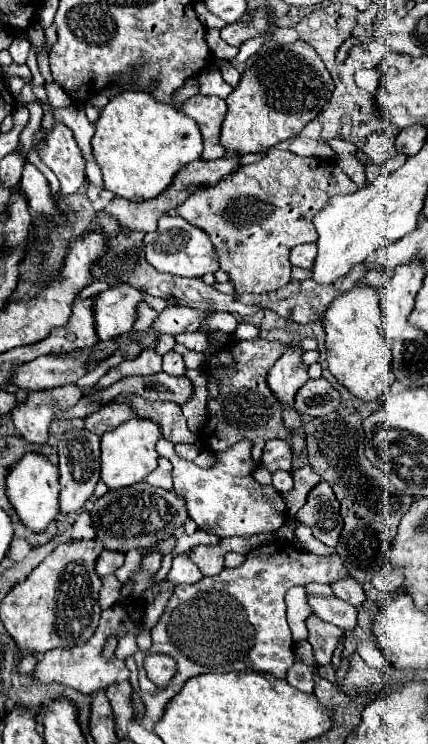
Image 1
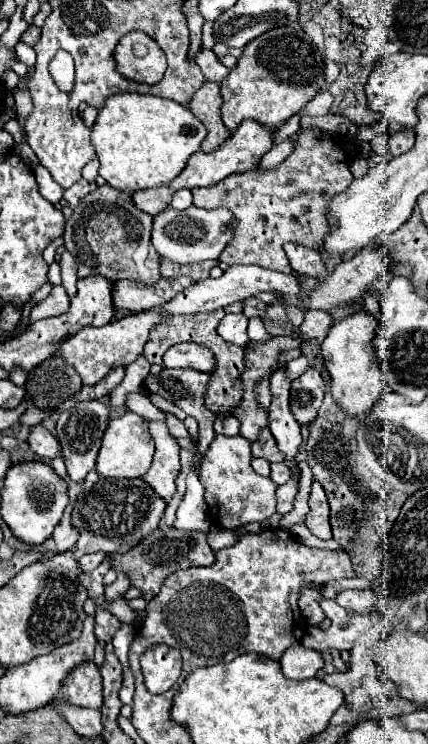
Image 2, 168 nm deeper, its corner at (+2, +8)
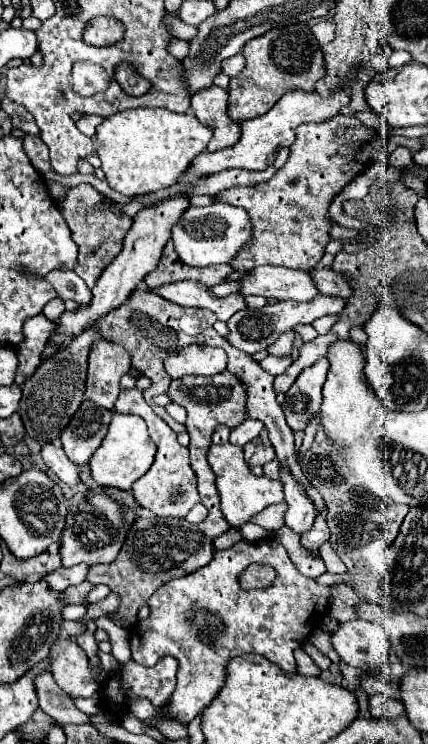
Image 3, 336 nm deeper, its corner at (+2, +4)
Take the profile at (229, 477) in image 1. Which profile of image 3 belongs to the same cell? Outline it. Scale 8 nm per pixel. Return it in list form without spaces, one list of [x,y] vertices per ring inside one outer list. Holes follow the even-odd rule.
[[[230,443],[212,445],[208,451],[208,463],[210,463],[212,471],[216,473],[216,487],[218,487],[220,499],[222,499],[222,513],[232,527],[240,527],[240,525],[248,523],[256,513],[266,509],[268,505],[284,501],[282,483],[272,481],[268,477],[256,477],[242,457],[242,447],[234,447]]]

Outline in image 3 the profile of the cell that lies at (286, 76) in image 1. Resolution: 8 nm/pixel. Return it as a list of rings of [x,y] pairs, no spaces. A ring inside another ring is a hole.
[[[306,23],[278,27],[262,37],[250,39],[242,47],[242,53],[246,57],[246,67],[230,79],[228,87],[228,115],[238,123],[266,113],[284,95],[284,91],[292,91],[296,87],[312,91],[316,81],[324,77],[322,49]]]

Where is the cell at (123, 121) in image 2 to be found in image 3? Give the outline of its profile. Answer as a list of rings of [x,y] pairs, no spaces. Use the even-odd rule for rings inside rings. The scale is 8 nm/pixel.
[[[128,109],[106,117],[96,129],[96,153],[102,159],[102,171],[108,185],[126,197],[136,197],[150,195],[178,183],[178,177],[192,165],[194,157],[206,149],[210,139],[212,129],[202,125],[192,113],[172,113],[166,109]]]

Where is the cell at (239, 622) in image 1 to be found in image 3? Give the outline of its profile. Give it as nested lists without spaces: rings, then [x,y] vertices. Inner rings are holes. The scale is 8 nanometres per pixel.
[[[238,541],[226,551],[214,551],[214,557],[208,565],[202,569],[196,569],[190,575],[184,575],[180,579],[172,579],[164,583],[152,599],[148,599],[148,605],[152,609],[150,617],[144,621],[138,621],[130,631],[130,647],[132,647],[132,659],[138,663],[144,663],[146,667],[156,665],[156,661],[164,655],[172,655],[178,659],[178,685],[172,695],[172,701],[164,711],[160,713],[166,719],[176,719],[182,725],[188,725],[220,691],[226,679],[226,665],[230,659],[246,653],[258,653],[272,663],[276,663],[286,673],[296,673],[296,661],[294,661],[294,649],[304,645],[310,637],[310,633],[322,623],[328,609],[328,597],[330,587],[318,585],[314,579],[304,577],[296,565],[288,559],[286,549],[276,541]],[[250,563],[264,563],[272,565],[278,573],[274,583],[266,589],[252,589],[242,591],[238,585],[240,573]]]

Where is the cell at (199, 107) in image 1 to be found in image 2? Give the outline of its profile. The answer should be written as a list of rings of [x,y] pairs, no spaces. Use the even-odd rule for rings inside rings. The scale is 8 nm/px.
[[[208,81],[194,93],[194,97],[188,105],[190,111],[208,129],[208,135],[202,143],[202,151],[206,151],[206,153],[218,149],[218,145],[230,137],[230,131],[224,127],[224,123],[220,119],[220,105],[222,105],[220,85],[218,83],[208,83]]]

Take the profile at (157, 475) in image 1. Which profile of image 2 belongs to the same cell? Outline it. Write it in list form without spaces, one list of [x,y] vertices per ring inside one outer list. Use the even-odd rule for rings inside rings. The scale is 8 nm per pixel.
[[[150,421],[150,433],[156,443],[156,453],[154,453],[152,467],[144,475],[144,481],[150,483],[150,487],[154,489],[156,495],[160,495],[162,499],[168,501],[172,497],[172,493],[176,491],[174,479],[180,473],[180,459],[178,459],[180,447],[170,437],[168,427],[164,423]]]

